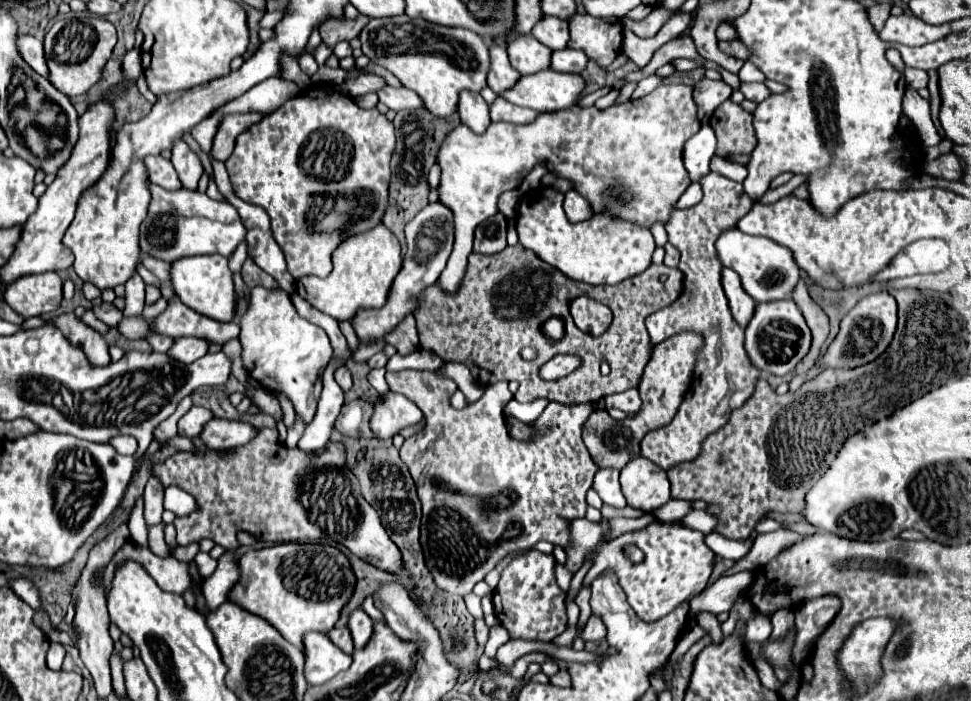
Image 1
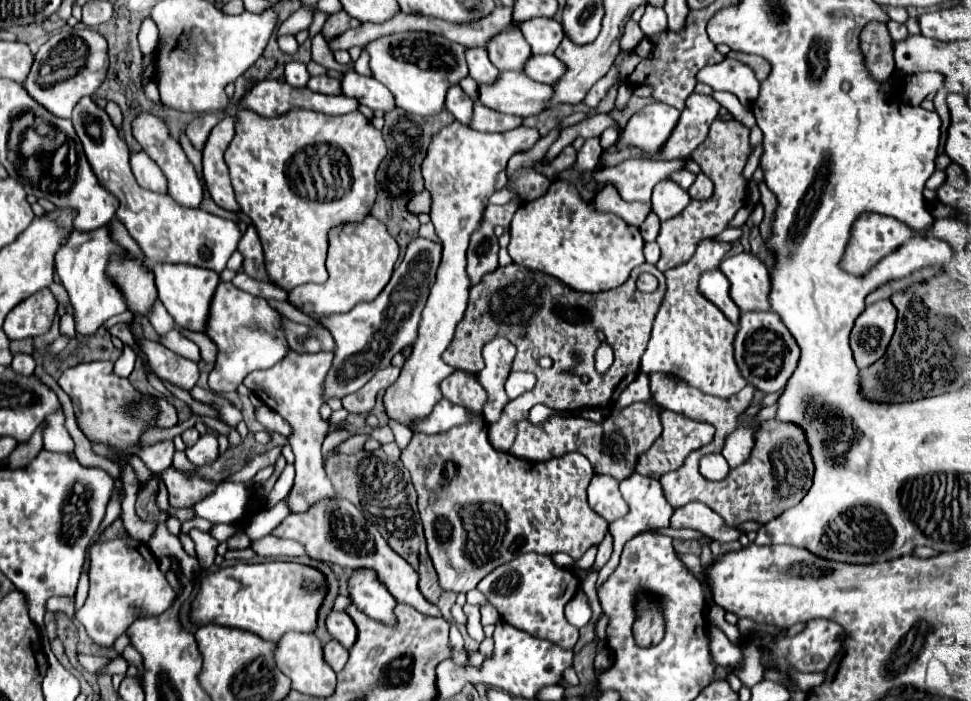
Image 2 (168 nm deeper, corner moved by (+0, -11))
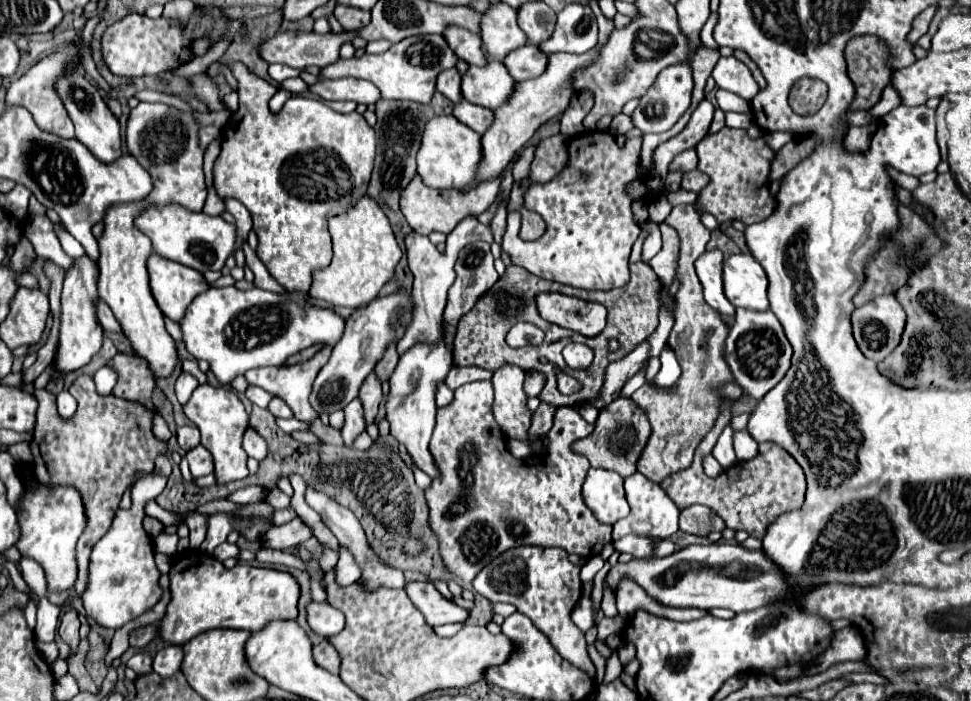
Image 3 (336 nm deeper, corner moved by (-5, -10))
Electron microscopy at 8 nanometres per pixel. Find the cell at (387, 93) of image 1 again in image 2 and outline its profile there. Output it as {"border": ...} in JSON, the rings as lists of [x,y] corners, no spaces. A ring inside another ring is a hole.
{"border":[[[346,72],[340,80],[342,94],[356,98],[360,104],[372,108],[372,110],[394,110],[394,96],[388,92],[384,84],[370,76],[360,76],[356,72]]]}

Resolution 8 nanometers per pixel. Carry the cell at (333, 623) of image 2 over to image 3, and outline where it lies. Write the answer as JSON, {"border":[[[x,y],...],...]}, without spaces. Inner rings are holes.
{"border":[[[313,601],[307,607],[307,613],[309,613],[307,621],[309,621],[311,629],[323,637],[333,637],[339,631],[343,631],[343,627],[345,627],[345,615],[339,609],[331,607],[329,603]]]}

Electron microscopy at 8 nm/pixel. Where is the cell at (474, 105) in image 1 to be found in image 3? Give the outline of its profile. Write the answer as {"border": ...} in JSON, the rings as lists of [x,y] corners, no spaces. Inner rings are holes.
{"border":[[[457,69],[451,71],[443,71],[437,79],[437,91],[443,93],[447,99],[451,99],[453,103],[463,101],[463,93],[461,93],[461,75],[457,73]]]}

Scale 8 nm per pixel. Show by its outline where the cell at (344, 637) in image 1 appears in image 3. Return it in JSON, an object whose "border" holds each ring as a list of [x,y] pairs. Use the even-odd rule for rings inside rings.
{"border":[[[323,639],[317,647],[313,647],[313,657],[315,657],[315,663],[319,667],[323,667],[323,669],[327,669],[329,673],[335,673],[335,675],[339,673],[339,663],[341,663],[339,653],[327,639]]]}

